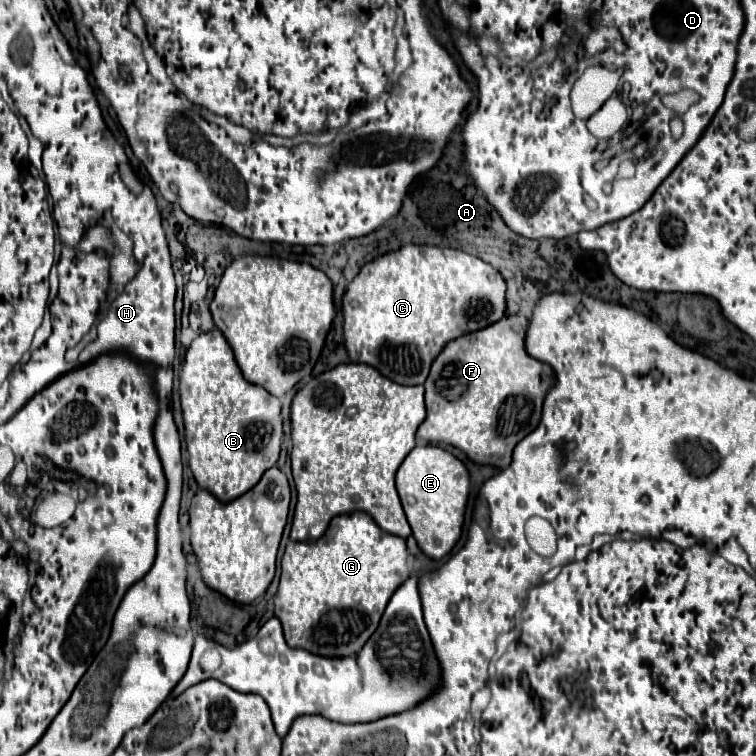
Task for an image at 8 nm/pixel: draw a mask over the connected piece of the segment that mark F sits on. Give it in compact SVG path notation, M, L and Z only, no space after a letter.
M514 314L448 342L424 382L428 412L416 436L460 448L476 464L506 468L514 446L540 424L542 402L554 382L552 368L526 354L526 328L528 318Z

